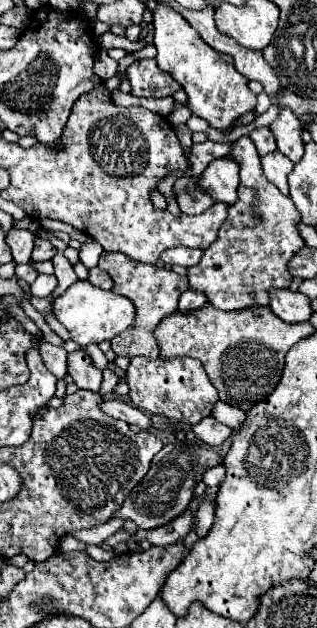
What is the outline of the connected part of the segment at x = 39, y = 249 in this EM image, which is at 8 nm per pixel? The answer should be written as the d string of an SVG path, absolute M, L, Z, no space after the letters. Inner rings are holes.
M36 238L34 240L34 250L32 250L32 260L34 262L52 260L54 254L56 254L56 248L48 240L44 240L44 238Z

